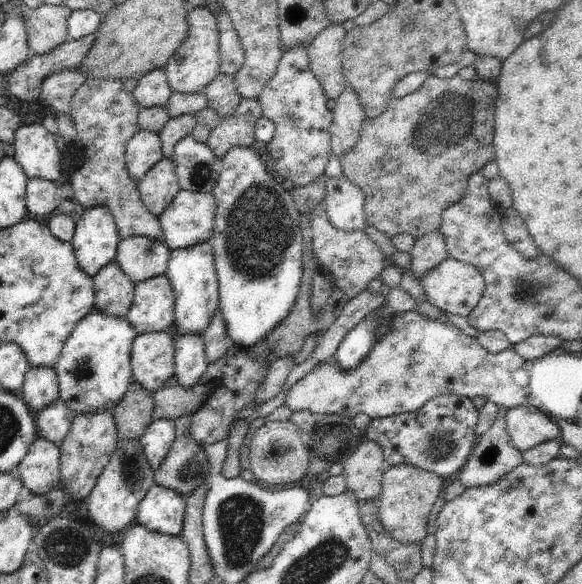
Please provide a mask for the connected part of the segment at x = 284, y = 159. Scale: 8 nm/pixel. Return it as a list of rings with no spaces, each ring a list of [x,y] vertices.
[[[298,46],[294,50],[288,50],[282,55],[276,74],[272,80],[264,86],[262,94],[258,96],[262,117],[272,120],[275,131],[270,142],[264,145],[272,158],[272,166],[276,176],[284,185],[292,187],[306,186],[324,175],[331,155],[331,132],[330,125],[333,121],[333,110],[326,107],[329,98],[322,88],[322,84],[310,66],[307,46]]]

